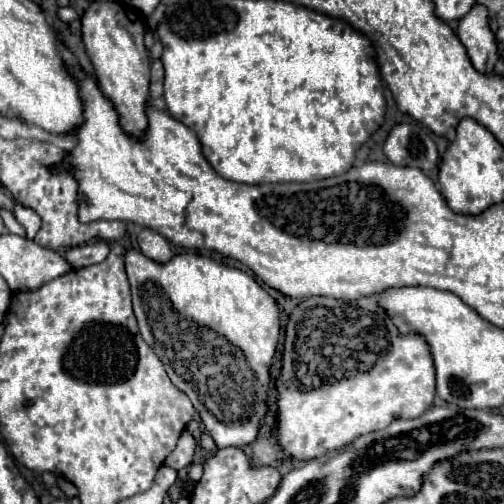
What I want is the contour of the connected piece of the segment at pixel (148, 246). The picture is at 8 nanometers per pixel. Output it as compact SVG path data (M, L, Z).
M142 229L142 231L138 233L136 241L138 241L138 245L140 245L140 251L142 251L144 255L148 255L150 259L154 259L154 261L164 263L164 261L168 261L168 259L172 257L170 243L168 243L160 233L156 233L156 231L152 231L152 229Z

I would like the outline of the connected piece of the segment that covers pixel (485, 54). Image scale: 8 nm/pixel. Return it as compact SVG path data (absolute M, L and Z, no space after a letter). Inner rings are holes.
M474 5L458 23L458 37L468 51L468 57L476 71L484 75L494 73L494 63L498 59L498 47L494 35L486 23L488 11L484 5Z

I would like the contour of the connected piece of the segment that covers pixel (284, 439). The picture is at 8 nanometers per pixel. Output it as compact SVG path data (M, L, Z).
M374 295L354 301L308 297L294 307L284 333L282 369L276 379L278 417L274 435L278 445L298 461L310 461L346 447L360 435L388 427L392 419L416 419L434 401L434 363L426 341L420 335L400 335Z

